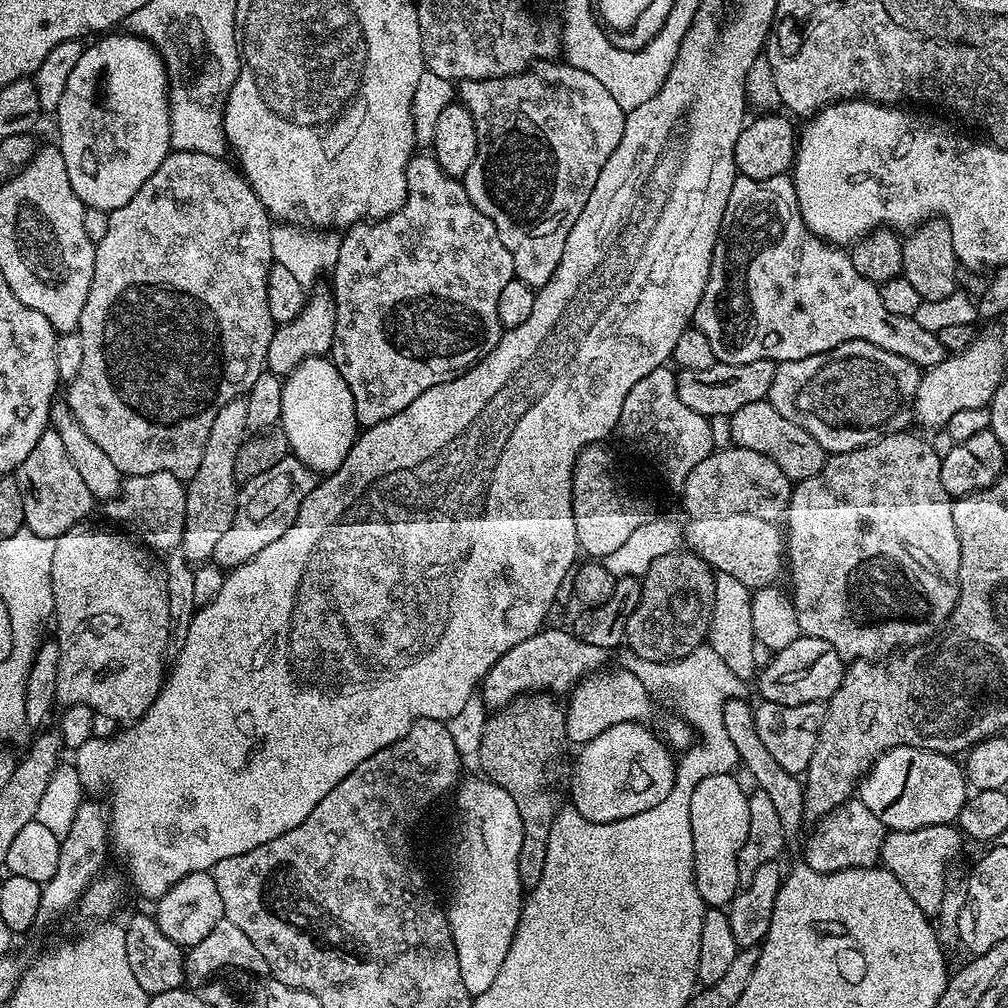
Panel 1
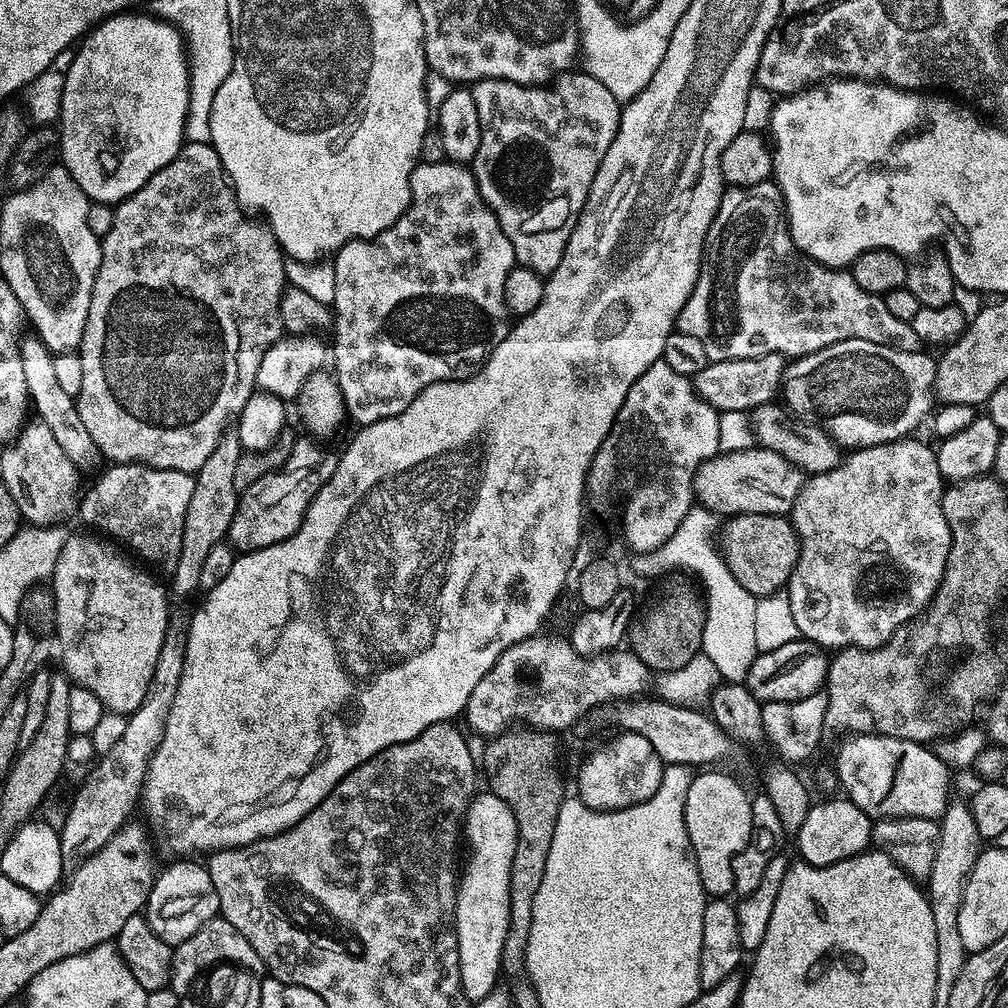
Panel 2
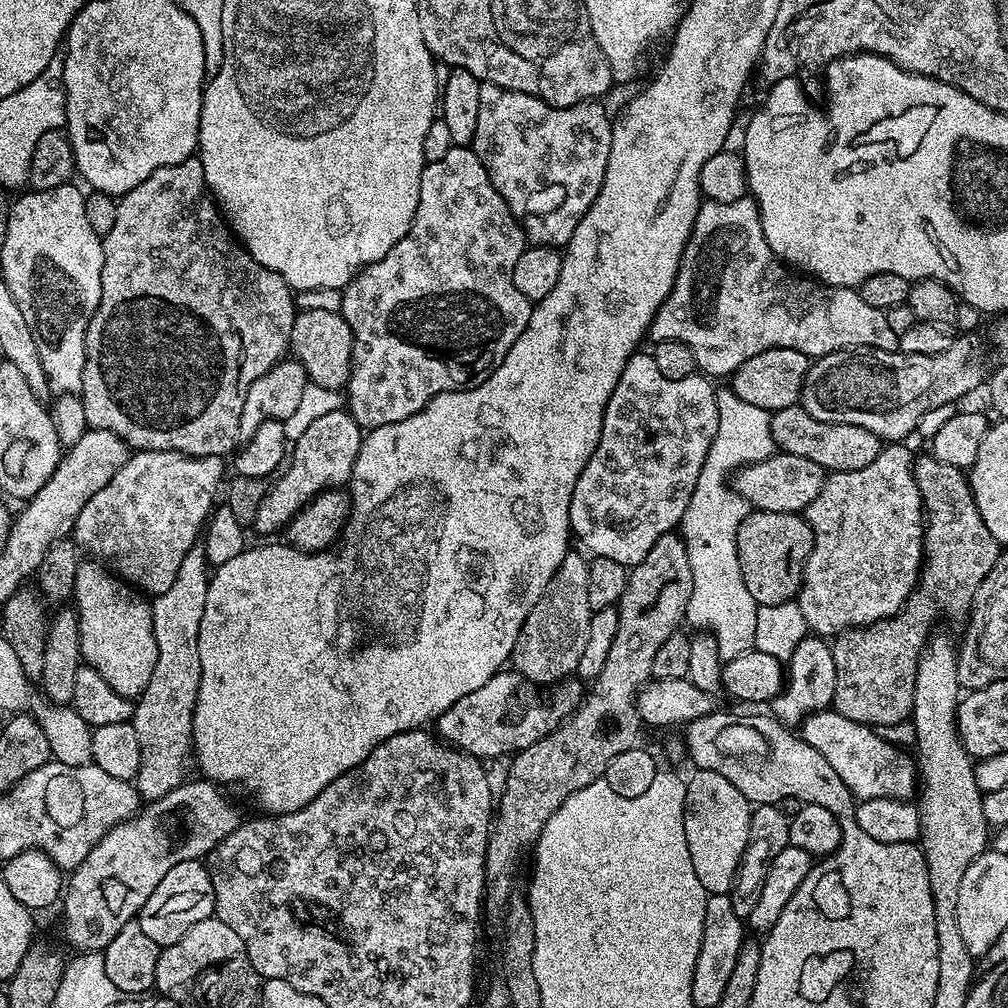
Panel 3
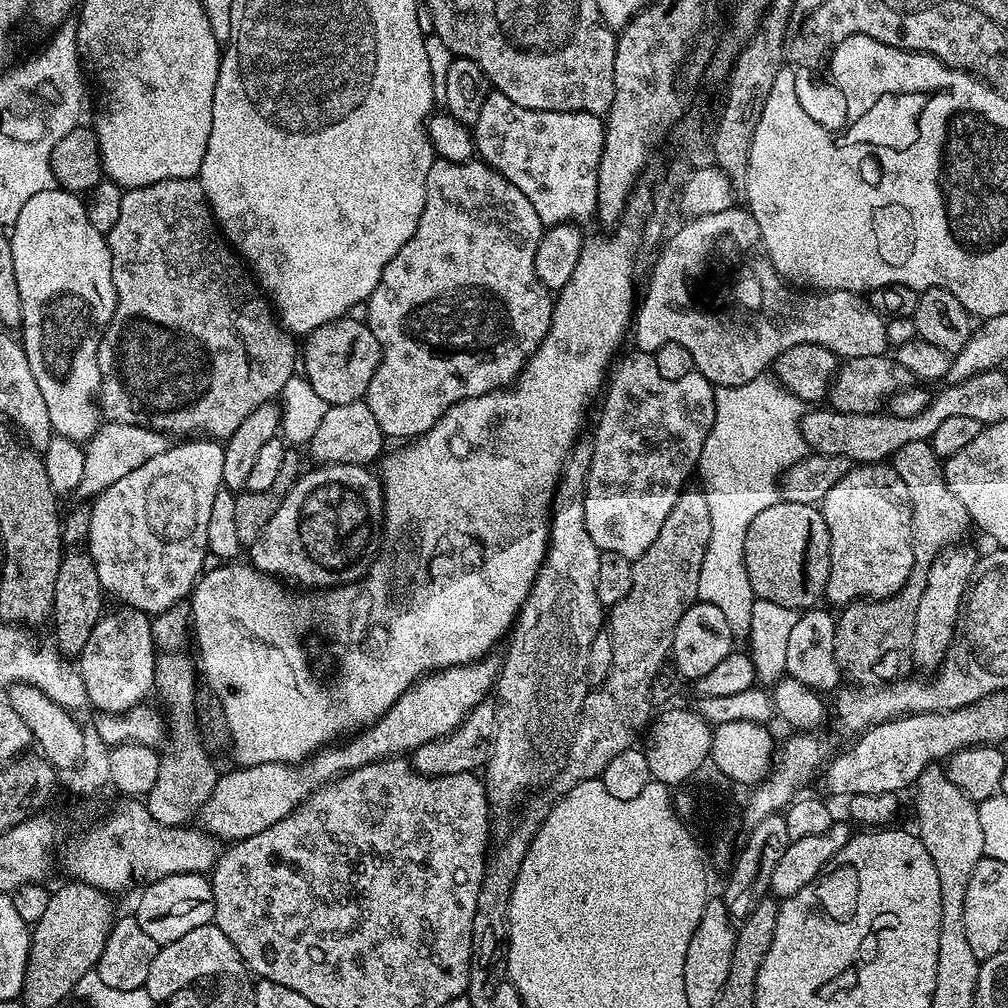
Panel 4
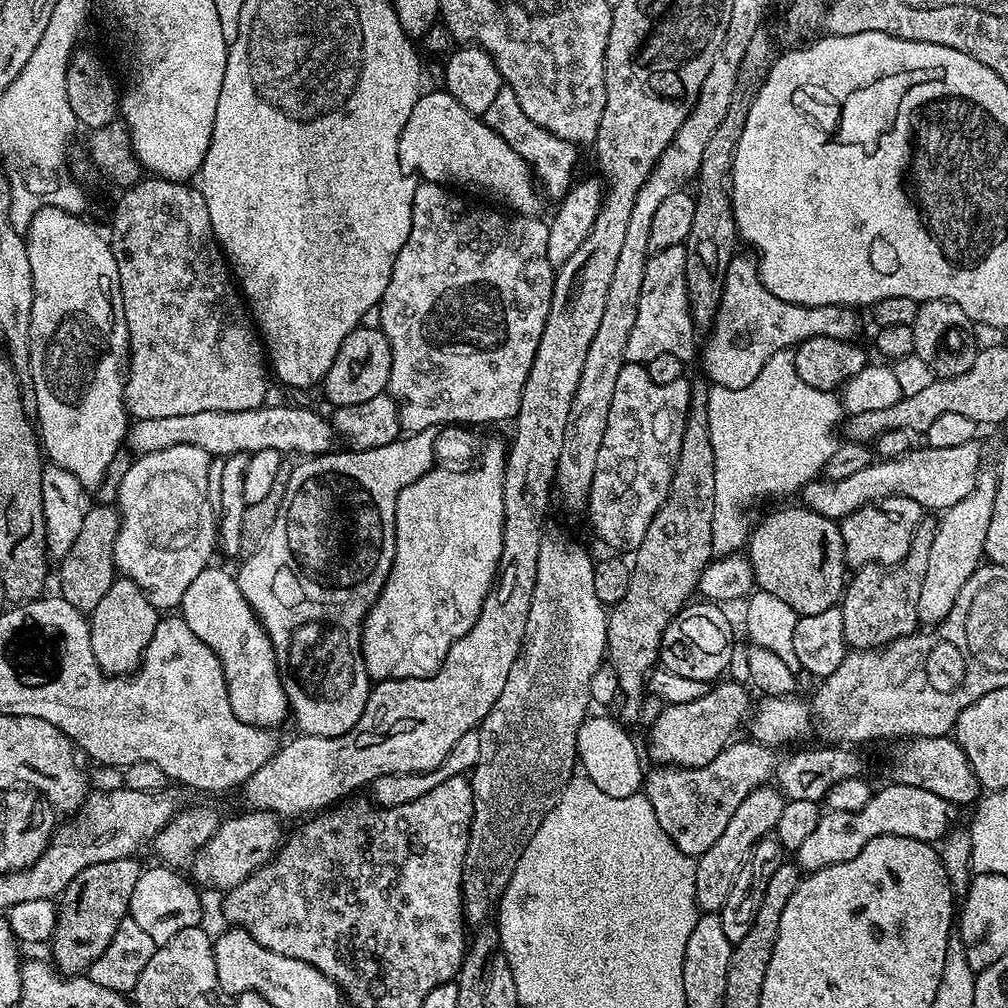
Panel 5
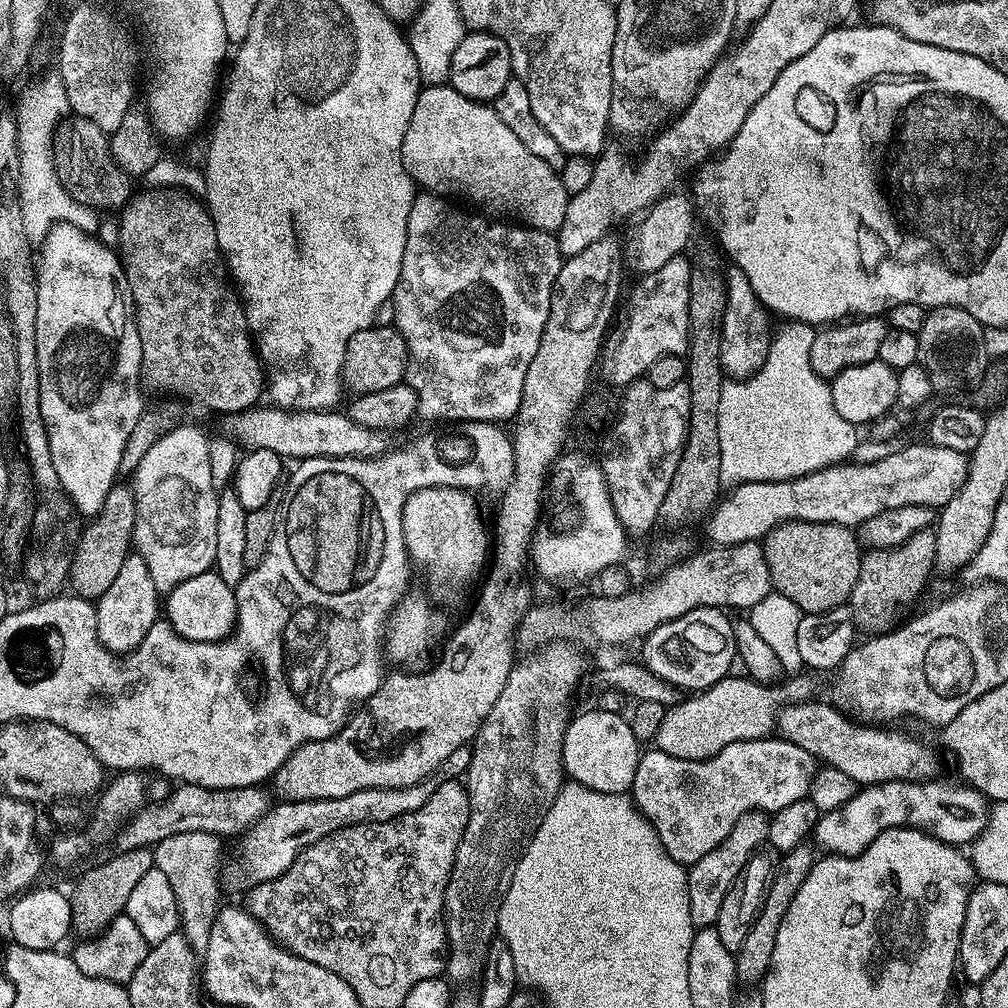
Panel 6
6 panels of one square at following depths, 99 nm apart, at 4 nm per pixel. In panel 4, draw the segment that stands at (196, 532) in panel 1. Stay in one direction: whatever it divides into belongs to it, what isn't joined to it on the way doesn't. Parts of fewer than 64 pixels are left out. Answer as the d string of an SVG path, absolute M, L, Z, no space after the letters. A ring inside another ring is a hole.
M181 602L170 606L170 610L159 612L151 617L152 637L156 643L156 651L159 653L156 657L156 686L155 695L160 695L160 700L164 703L162 707L163 715L166 717L167 736L166 745L168 749L163 750L160 756L160 765L158 766L158 778L154 781L153 788L146 795L146 803L150 814L158 818L171 828L179 828L187 825L192 815L199 813L205 802L212 796L212 791L216 785L217 769L212 769L212 764L208 761L208 754L200 742L200 736L196 733L196 676L198 680L197 665L190 657L184 653L183 648L190 644L190 608L187 603Z

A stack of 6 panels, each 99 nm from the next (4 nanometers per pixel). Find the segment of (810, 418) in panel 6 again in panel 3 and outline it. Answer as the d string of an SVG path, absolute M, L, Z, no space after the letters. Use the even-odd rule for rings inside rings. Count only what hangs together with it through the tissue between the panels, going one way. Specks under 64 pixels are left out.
M721 387L716 393L718 406L718 430L702 474L698 474L698 486L690 498L690 506L682 521L682 539L688 548L688 561L694 586L687 603L685 621L696 630L709 632L717 642L720 659L724 662L751 651L755 645L756 618L759 605L754 602L746 582L742 581L738 563L738 526L748 517L750 505L736 493L730 483L734 473L746 464L757 464L777 451L772 437L772 417L762 406L742 402L731 387Z

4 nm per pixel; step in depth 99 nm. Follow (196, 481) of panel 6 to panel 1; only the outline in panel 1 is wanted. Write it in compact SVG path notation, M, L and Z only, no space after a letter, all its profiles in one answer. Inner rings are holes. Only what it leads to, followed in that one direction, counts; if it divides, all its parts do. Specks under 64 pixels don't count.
M169 472L129 476L121 483L119 492L111 500L107 501L106 508L108 508L108 516L110 519L117 520L120 524L125 524L129 528L129 530L127 529L129 533L137 532L137 534L132 534L138 537L141 545L147 546L153 553L167 554L179 545L180 539L184 534L186 484L185 481L180 480L176 476L171 476Z

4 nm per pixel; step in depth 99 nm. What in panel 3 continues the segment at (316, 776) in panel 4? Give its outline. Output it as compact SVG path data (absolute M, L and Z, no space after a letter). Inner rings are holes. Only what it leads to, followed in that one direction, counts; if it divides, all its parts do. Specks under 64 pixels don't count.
M203 778L195 779L189 779L158 800L145 803L136 815L116 824L102 839L93 843L90 854L86 854L86 858L69 875L72 876L69 880L67 877L62 892L64 940L70 947L76 948L72 950L103 953L104 948L114 942L118 930L122 930L126 922L139 917L142 906L146 906L146 898L154 894L154 886L158 886L158 882L162 882L162 878L166 878L178 862L203 861L208 853L216 849L218 842L222 842L222 838L242 823L242 816L231 808L215 783Z

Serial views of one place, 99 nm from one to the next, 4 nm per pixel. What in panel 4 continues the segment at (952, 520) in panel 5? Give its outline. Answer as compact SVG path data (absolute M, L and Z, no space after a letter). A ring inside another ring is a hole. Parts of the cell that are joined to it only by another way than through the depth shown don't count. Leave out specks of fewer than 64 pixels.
M953 546L947 548L930 568L926 580L926 590L922 602L918 602L918 614L914 614L914 642L912 643L912 663L924 668L939 669L956 637L956 624L960 621L960 609L974 580L978 568L978 555L972 548Z

